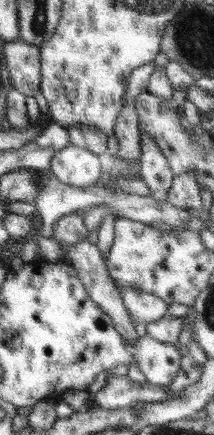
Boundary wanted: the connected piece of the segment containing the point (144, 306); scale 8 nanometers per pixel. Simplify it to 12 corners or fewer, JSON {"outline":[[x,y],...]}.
{"outline":[[118,288],[132,319],[151,323],[168,315],[158,296]]}

